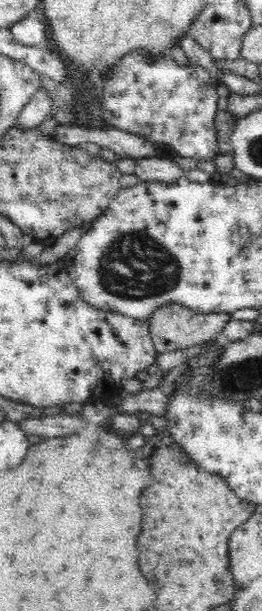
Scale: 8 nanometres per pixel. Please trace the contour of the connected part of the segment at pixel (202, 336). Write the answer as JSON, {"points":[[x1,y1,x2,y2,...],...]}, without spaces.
{"points":[[167,303,157,309,150,319,150,335,158,353,175,352,175,350,197,346,221,337,231,315,224,312,202,313,187,309,179,303]]}

